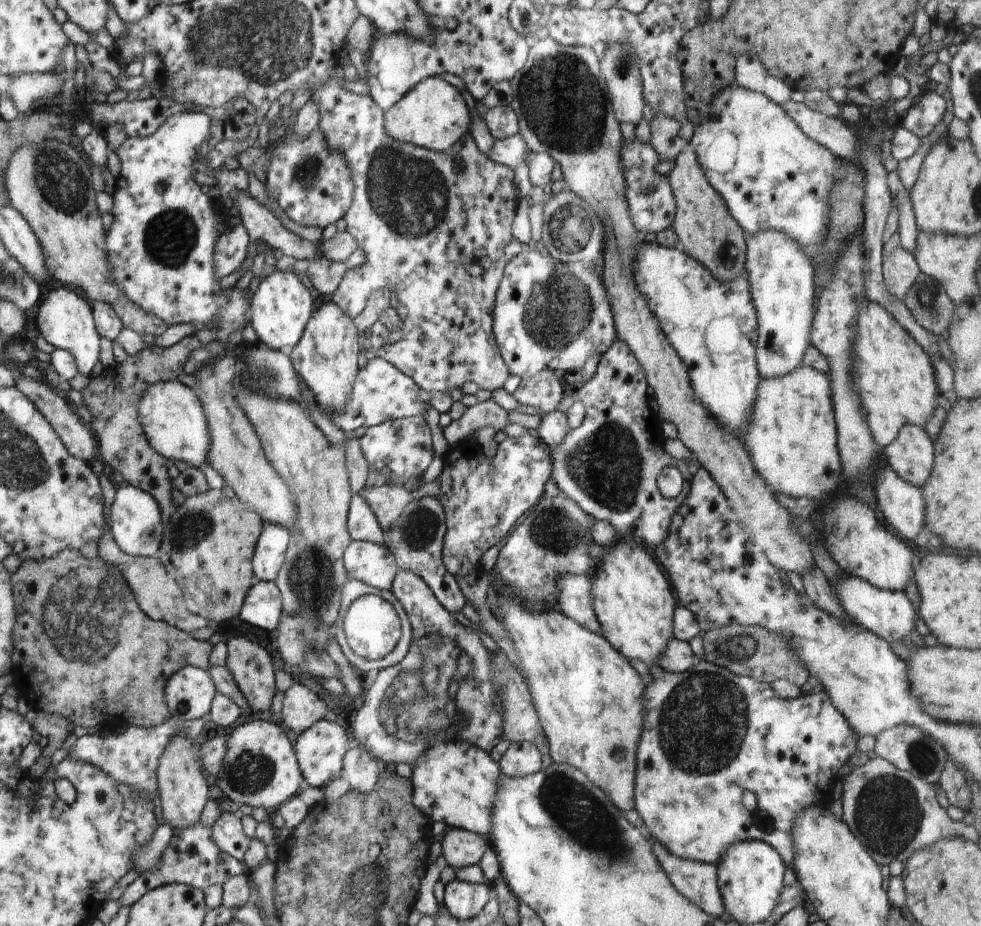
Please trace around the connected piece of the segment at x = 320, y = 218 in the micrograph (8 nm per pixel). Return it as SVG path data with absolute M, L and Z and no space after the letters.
M316 127L305 137L297 137L294 131L287 130L285 137L272 152L270 166L266 172L265 188L269 195L278 202L281 210L286 212L290 220L302 226L316 226L316 228L326 228L335 224L346 214L350 208L354 196L354 181L351 177L351 170L344 155L328 146L323 132Z

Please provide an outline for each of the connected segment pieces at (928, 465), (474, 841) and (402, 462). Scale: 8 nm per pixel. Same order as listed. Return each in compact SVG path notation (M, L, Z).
M904 425L898 436L883 449L888 466L907 483L920 487L933 467L933 440L918 425Z
M447 828L443 834L442 853L447 864L453 869L479 864L482 855L491 845L482 835L463 828Z
M422 415L385 420L379 425L368 427L358 439L369 468L378 472L381 478L399 486L411 478L418 477L420 480L435 455L430 427Z

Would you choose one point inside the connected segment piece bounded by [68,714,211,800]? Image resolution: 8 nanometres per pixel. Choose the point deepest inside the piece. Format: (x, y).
(132, 757)

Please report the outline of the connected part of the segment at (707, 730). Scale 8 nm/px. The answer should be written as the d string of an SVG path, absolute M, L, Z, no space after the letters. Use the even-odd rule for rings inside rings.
M696 660L692 669L681 673L664 673L662 678L654 679L645 686L643 694L644 724L635 750L634 800L635 809L643 820L643 830L649 836L660 841L672 854L686 860L700 861L716 865L726 849L734 843L743 840L757 840L768 843L782 857L784 864L793 866L793 838L792 827L796 815L814 802L814 792L818 788L820 776L818 774L837 774L842 764L846 763L853 753L858 753L856 741L858 735L852 730L850 723L834 708L828 693L810 692L807 688L795 700L784 699L775 694L769 684L758 682L752 677L735 675L727 668L706 660ZM754 792L756 795L756 810L748 810L742 804L742 794Z

